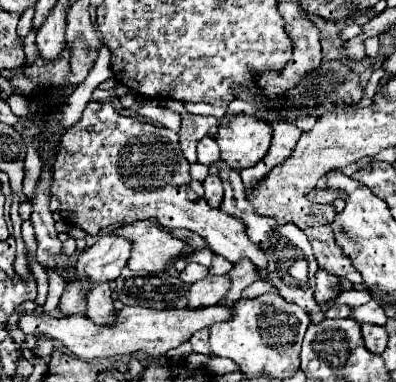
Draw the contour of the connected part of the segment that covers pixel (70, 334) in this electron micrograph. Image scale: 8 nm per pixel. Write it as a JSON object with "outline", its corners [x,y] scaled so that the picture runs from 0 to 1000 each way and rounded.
{"outline":[[[316,801],[295,817],[285,853],[245,853],[215,822],[179,822],[179,827],[124,827],[124,822],[58,822],[48,838],[48,859],[63,874],[109,874],[114,885],[154,895],[179,927],[205,942],[240,942],[240,937],[295,937],[311,927],[361,921],[381,937],[412,932],[422,916],[447,911],[457,895],[477,890],[477,880],[508,859],[528,859],[548,843],[578,832],[573,801],[528,801],[518,812],[391,812],[361,801]]]}

